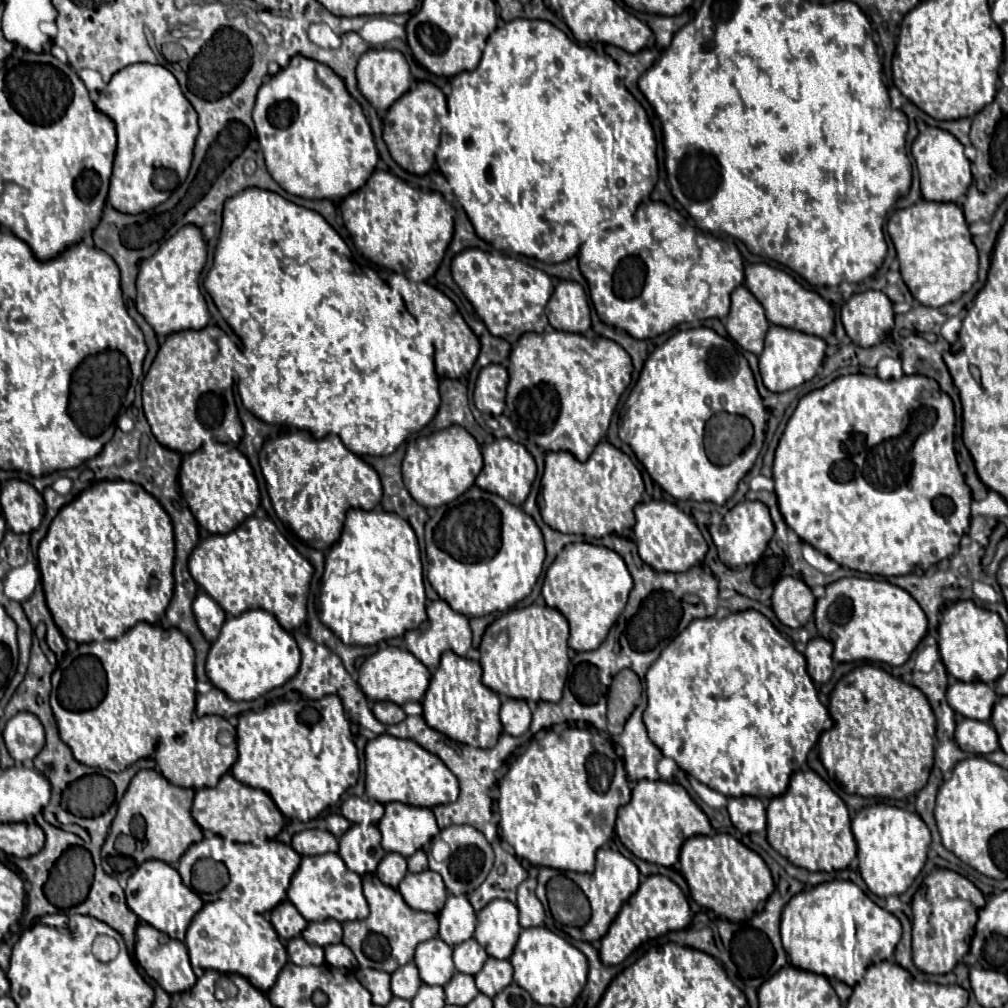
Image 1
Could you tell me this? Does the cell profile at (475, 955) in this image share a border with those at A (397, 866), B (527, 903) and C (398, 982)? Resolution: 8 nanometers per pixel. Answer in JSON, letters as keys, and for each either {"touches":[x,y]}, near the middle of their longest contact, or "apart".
{"A":"apart","B":"apart","C":"apart"}

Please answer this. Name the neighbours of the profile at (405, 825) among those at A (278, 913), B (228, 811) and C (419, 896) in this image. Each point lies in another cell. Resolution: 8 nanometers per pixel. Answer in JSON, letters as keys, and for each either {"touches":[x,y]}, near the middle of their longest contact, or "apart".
{"A":"apart","B":"apart","C":"apart"}

